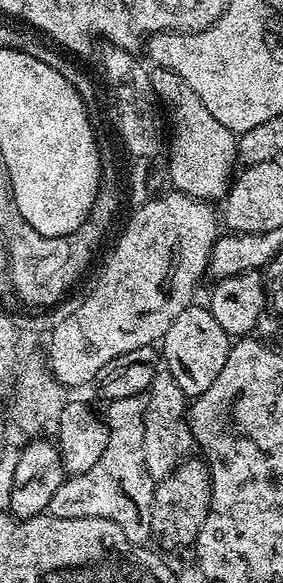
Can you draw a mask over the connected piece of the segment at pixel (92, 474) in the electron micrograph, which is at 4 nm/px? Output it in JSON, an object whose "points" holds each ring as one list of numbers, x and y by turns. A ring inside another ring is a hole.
{"points":[[135,395,134,397,122,397,113,399,107,404,108,415,106,422,109,429,108,448,102,453,90,469,81,475,73,475,65,478,64,483,50,497,50,505,47,514,54,517,66,517,67,519,81,519,82,517,102,517,106,521,114,521,122,533,132,543,141,545,147,544,153,538,152,533,152,504,154,502,154,480,146,469,143,461,137,461,142,456,142,437,144,436,144,415,147,413,148,401,144,395]]}

